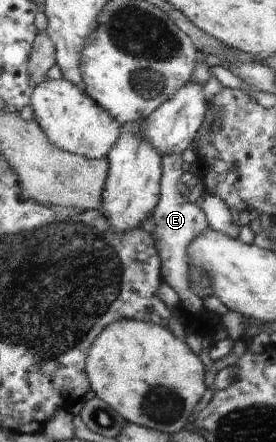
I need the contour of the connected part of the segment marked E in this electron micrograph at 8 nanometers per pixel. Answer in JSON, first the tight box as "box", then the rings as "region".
{"box":[153,154,208,318],"region":[[[166,154],[162,157],[163,176],[160,182],[159,202],[153,211],[155,222],[155,243],[160,260],[161,278],[177,292],[180,307],[193,317],[201,318],[205,309],[203,301],[197,298],[188,287],[188,248],[189,245],[208,229],[208,222],[203,211],[196,203],[189,201],[181,194],[180,180],[184,175],[181,154]]]}

